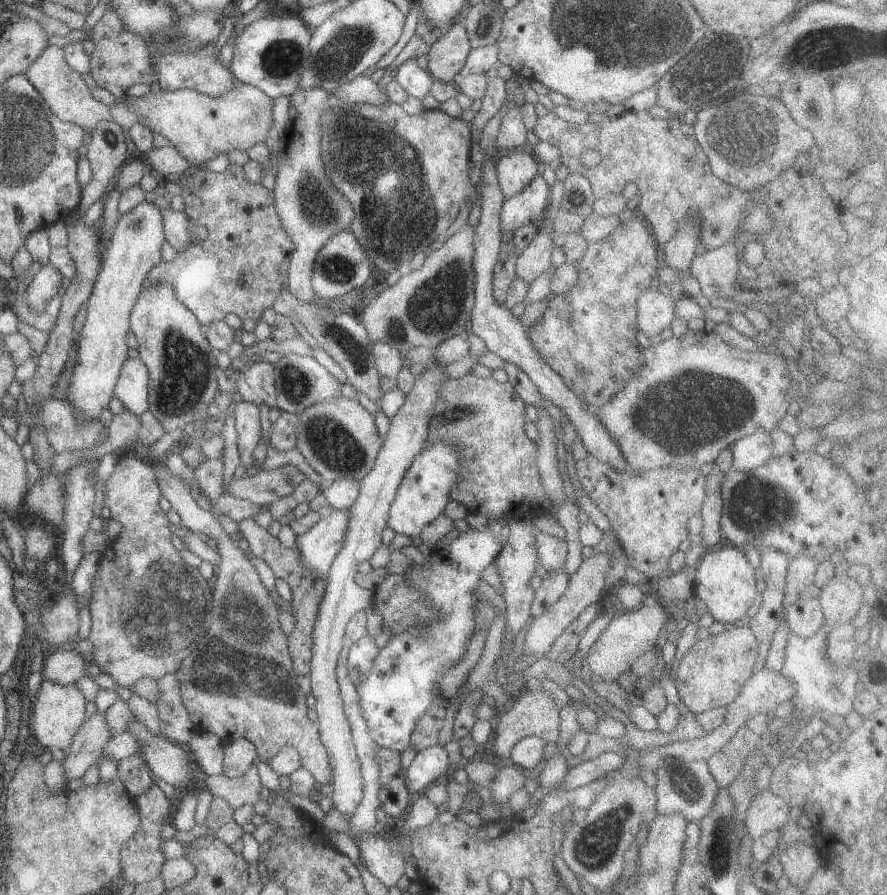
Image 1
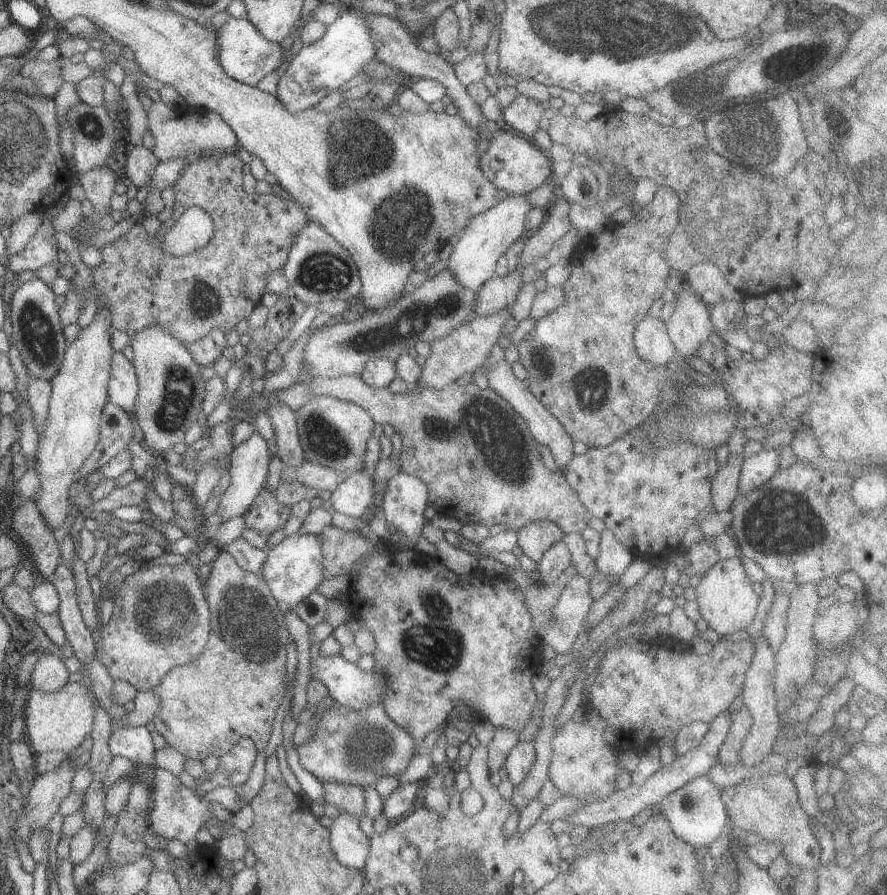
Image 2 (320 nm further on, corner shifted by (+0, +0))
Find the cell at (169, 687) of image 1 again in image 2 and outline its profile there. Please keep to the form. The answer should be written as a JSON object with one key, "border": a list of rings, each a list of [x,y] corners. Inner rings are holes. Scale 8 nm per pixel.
{"border":[[[152,689],[136,691],[132,701],[134,704],[133,710],[125,713],[118,719],[110,718],[111,732],[121,727],[145,725],[146,722],[152,720],[159,704],[159,699],[153,694]]]}

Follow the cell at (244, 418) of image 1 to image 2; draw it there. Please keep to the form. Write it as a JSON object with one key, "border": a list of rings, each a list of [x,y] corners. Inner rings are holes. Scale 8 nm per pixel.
{"border":[[[253,431],[251,436],[248,436],[241,444],[232,447],[227,454],[230,462],[226,470],[230,474],[229,484],[217,499],[218,505],[215,510],[221,523],[233,517],[243,516],[251,502],[255,500],[257,493],[264,487],[267,476],[267,460],[270,458],[265,441],[259,433]]]}

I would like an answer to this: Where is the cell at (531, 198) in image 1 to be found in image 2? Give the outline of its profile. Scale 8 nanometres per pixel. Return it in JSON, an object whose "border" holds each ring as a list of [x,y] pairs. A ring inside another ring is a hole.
{"border":[[[507,195],[501,202],[476,214],[457,235],[451,253],[442,264],[464,288],[477,292],[478,288],[494,276],[497,259],[517,239],[523,239],[530,228],[525,215],[531,209],[525,195]]]}

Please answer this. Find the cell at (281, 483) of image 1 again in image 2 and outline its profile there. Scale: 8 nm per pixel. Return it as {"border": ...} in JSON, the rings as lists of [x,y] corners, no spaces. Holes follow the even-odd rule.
{"border":[[[303,461],[298,467],[290,467],[282,464],[280,481],[297,481],[317,491],[333,492],[338,484],[341,484],[350,473],[337,472],[317,463]]]}

